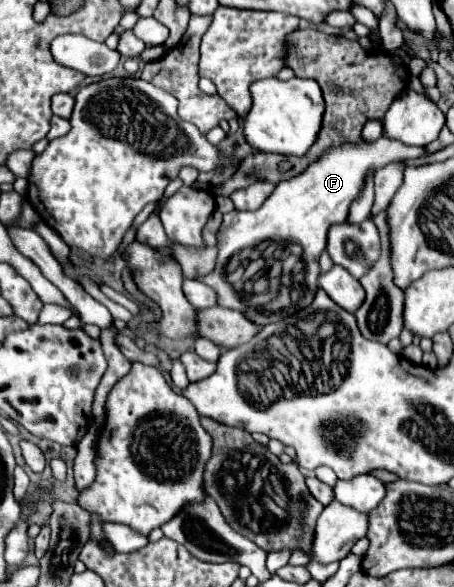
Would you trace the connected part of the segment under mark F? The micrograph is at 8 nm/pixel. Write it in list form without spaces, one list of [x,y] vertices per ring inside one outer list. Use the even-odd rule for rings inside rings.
[[[381,136],[379,140],[373,140],[373,142],[359,140],[359,142],[347,142],[347,144],[327,148],[327,152],[323,152],[323,156],[319,160],[309,164],[305,172],[301,172],[299,176],[295,176],[291,180],[279,182],[275,186],[275,190],[271,192],[271,196],[261,204],[259,210],[255,210],[255,212],[233,210],[233,212],[223,216],[223,228],[217,234],[217,246],[219,246],[217,266],[211,274],[207,274],[205,278],[199,278],[199,280],[209,284],[211,288],[215,288],[215,292],[219,296],[219,306],[239,310],[259,326],[275,322],[277,314],[261,314],[243,302],[243,298],[227,282],[225,266],[233,254],[237,254],[243,248],[255,248],[259,242],[263,242],[267,238],[289,240],[289,242],[295,242],[303,248],[303,260],[305,260],[305,268],[307,268],[307,274],[305,274],[307,294],[297,304],[297,308],[309,306],[309,302],[317,290],[317,278],[319,278],[317,260],[319,260],[321,252],[325,250],[327,230],[331,224],[347,220],[349,206],[353,204],[353,200],[357,200],[361,196],[367,174],[381,168],[385,162],[419,158],[423,154],[425,154],[425,148],[409,148],[409,146],[399,144],[395,140],[387,140],[385,136]]]

